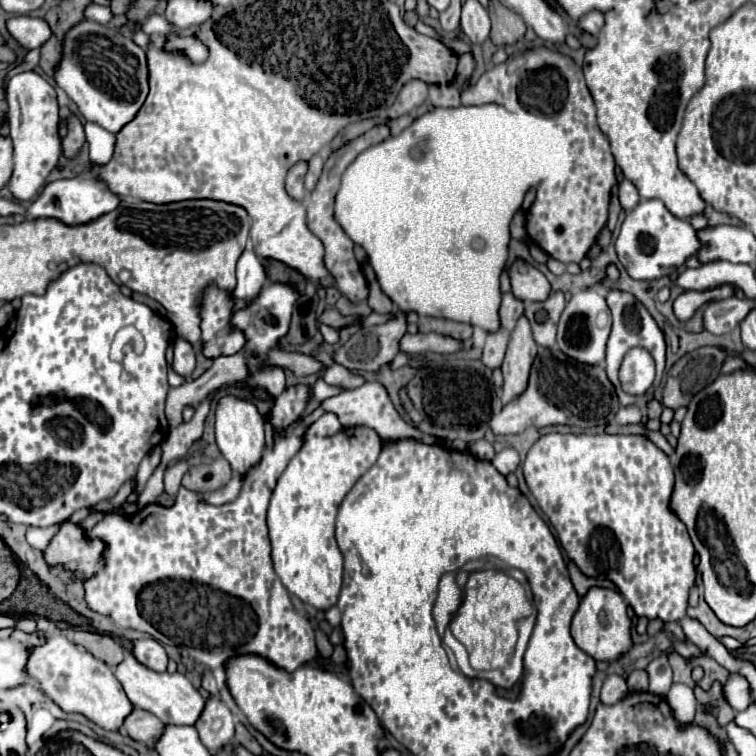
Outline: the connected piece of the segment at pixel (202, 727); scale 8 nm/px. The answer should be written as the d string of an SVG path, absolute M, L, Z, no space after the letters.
M211 697L207 701L205 711L201 713L195 729L199 731L199 737L203 745L215 755L217 749L231 743L235 737L235 723L231 711L225 707L225 703L217 697Z

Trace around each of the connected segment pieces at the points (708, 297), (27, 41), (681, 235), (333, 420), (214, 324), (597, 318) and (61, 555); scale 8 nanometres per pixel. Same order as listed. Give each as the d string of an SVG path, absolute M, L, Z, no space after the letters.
M721 285L713 291L685 291L683 295L677 297L675 301L675 315L681 321L689 321L693 317L693 313L707 301L719 301L719 299L727 299L733 295L733 287L731 285Z
M27 15L9 19L7 21L7 29L19 41L19 45L23 49L27 49L27 51L41 47L53 35L53 31L51 31L51 27L47 25L45 19L27 17Z
M659 199L641 201L633 211L627 213L619 237L615 241L615 251L623 267L633 279L653 281L665 275L673 275L681 265L685 265L687 257L697 255L701 243L693 225L685 219L673 217Z
M325 413L323 417L319 417L313 425L307 427L303 439L307 439L307 435L335 435L341 429L341 423L337 419L337 415Z
M209 285L201 299L201 331L205 357L239 353L245 345L241 331L231 329L229 319L233 313L233 301L227 291Z
M583 289L577 291L565 305L565 311L559 319L557 329L557 345L559 349L587 365L599 365L605 359L605 343L611 331L611 311L605 301L605 293L601 289Z
M65 521L59 533L51 539L49 547L45 549L45 561L49 565L65 565L79 581L91 577L103 567L101 551L105 547L99 539L85 541L83 535L85 531L81 527Z

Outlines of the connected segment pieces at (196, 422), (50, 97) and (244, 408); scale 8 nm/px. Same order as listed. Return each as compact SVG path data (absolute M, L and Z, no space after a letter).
M209 393L199 403L199 407L193 415L193 423L191 421L181 423L181 425L169 429L169 435L163 441L163 461L161 461L161 467L157 467L159 473L165 471L165 465L169 461L183 459L187 455L187 449L202 437L211 399L213 399L213 393Z
M25 71L9 79L7 83L7 101L9 101L9 137L15 147L15 171L9 181L9 191L17 201L31 201L47 175L55 169L61 155L61 139L57 135L59 107L55 89L37 73Z
M225 397L219 401L217 407L217 423L215 423L215 435L217 445L223 457L231 463L231 469L239 473L241 477L249 475L255 465L261 461L263 449L265 449L265 431L263 431L263 417L255 409L253 403L237 397Z

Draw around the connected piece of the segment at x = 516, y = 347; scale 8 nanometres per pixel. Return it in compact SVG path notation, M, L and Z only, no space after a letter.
M521 315L515 325L515 331L511 333L507 355L501 367L505 377L505 387L501 395L503 403L509 403L515 395L519 395L527 387L527 377L535 355L537 355L537 343L533 341L531 325L527 317Z

